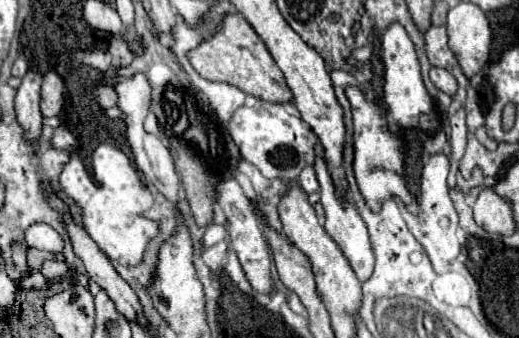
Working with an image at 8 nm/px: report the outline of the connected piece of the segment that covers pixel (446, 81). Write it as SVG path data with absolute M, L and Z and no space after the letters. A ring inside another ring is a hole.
M432 67L432 69L430 69L430 79L432 79L432 83L434 83L440 91L444 91L446 95L450 95L450 97L456 95L458 83L456 83L456 79L454 79L454 75L452 75L450 71Z

